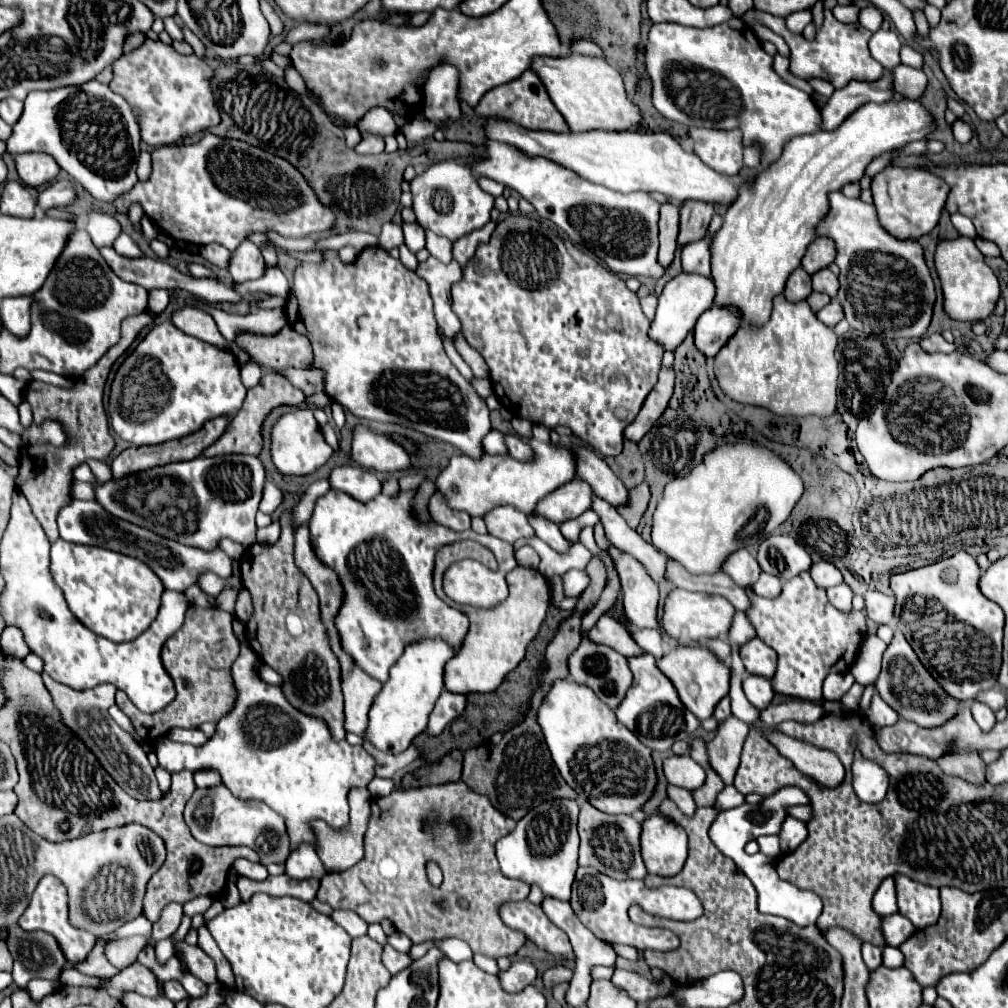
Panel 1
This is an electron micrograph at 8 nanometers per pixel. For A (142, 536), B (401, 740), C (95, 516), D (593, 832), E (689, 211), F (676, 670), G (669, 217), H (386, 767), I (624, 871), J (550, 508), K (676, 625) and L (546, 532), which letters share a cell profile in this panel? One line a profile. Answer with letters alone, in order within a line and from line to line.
A C
B
D I
E
F
G
H
J
K
L

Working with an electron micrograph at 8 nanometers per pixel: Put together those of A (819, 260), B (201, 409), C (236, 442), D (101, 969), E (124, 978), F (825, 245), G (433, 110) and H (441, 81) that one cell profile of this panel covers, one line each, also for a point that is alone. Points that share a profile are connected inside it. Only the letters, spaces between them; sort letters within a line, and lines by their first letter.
A F
B
C
D
E
G H

